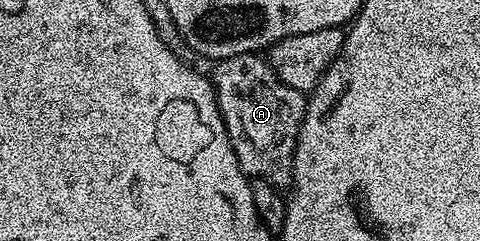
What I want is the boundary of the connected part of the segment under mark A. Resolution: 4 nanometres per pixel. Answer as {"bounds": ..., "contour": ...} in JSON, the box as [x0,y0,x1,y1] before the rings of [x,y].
{"bounds":[211,53,306,189],"contour":[[[257,53],[227,57],[214,67],[217,68],[211,71],[213,92],[217,95],[219,113],[223,117],[231,149],[235,149],[235,157],[243,173],[249,176],[250,180],[262,179],[278,189],[288,188],[293,181],[293,154],[297,148],[297,138],[305,116],[306,96],[291,89],[291,85],[279,81],[279,77],[271,69],[268,58]]]}

